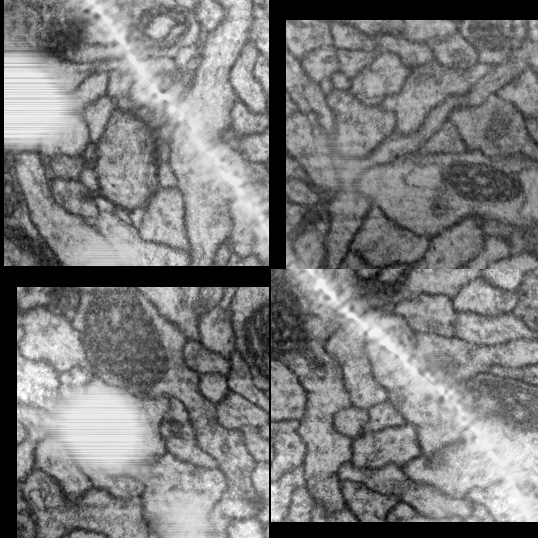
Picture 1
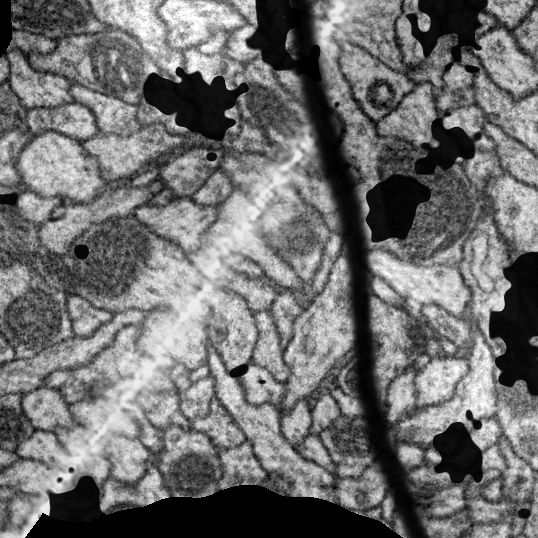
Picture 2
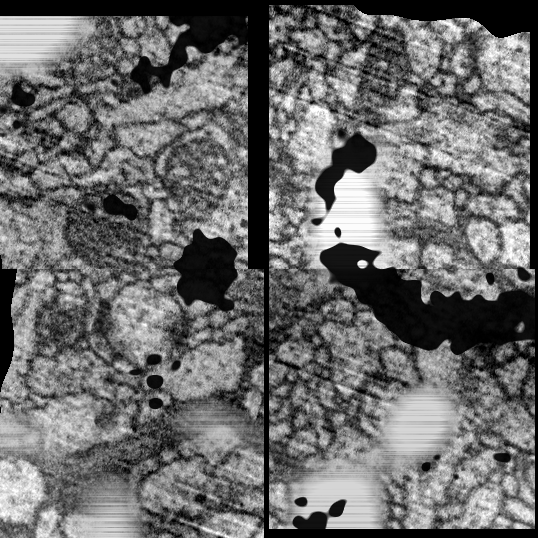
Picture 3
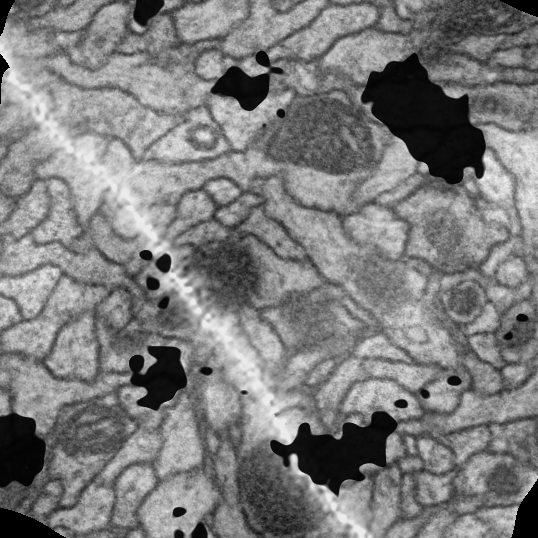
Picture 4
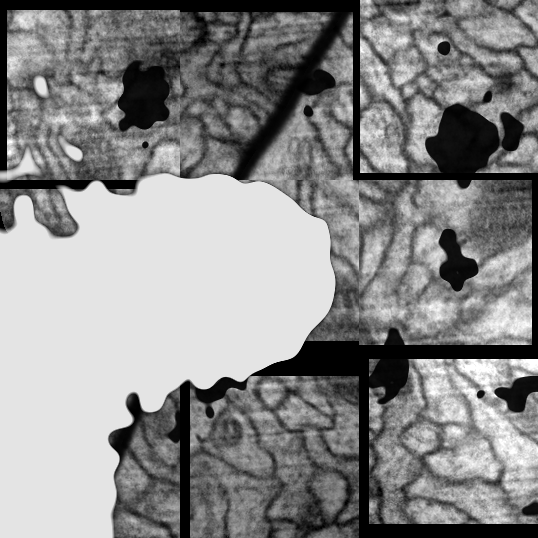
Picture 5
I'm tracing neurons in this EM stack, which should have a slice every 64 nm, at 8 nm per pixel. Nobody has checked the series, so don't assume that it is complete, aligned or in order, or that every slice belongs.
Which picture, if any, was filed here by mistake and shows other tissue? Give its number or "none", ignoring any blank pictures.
3

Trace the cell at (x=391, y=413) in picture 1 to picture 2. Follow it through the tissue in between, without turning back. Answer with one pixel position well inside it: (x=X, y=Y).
(x=215, y=44)

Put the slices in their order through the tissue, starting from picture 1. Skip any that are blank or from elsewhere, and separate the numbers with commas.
1, 5, 2, 4

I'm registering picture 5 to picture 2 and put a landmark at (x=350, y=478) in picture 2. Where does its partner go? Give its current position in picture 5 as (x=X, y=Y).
(x=287, y=41)

